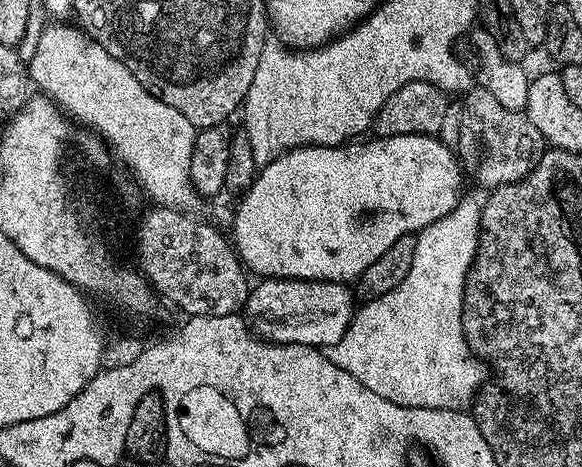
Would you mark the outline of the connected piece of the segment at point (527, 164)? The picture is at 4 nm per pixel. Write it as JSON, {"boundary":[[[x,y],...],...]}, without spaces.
{"boundary":[[[472,88],[466,91],[463,100],[463,111],[459,114],[457,157],[466,177],[486,188],[520,182],[543,155],[545,143],[541,132],[533,128],[526,113],[501,108],[501,104],[497,104],[485,89]]]}

